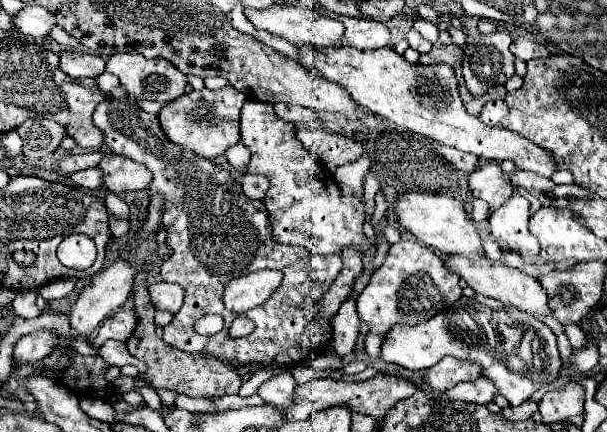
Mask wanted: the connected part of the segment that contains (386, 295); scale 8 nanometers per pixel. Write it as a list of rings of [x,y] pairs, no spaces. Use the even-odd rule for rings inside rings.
[[[401,240],[391,246],[383,266],[371,276],[369,284],[357,298],[357,314],[361,322],[369,326],[369,334],[365,338],[365,352],[369,356],[367,362],[357,360],[347,366],[343,366],[341,374],[354,375],[373,360],[379,358],[379,350],[383,344],[383,338],[387,330],[395,324],[407,324],[415,326],[419,322],[425,322],[433,318],[435,314],[443,312],[451,304],[455,304],[461,298],[461,286],[459,286],[459,274],[449,272],[443,266],[443,260],[433,254],[429,248],[413,242],[413,240]],[[401,294],[401,300],[399,300]]]

